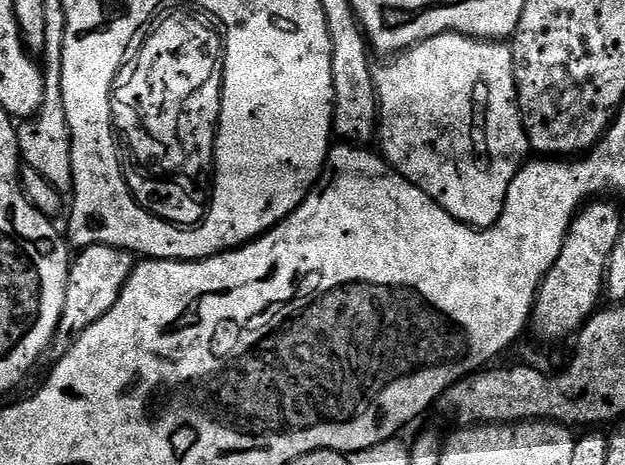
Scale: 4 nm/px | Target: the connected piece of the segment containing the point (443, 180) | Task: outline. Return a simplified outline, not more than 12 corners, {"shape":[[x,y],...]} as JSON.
{"shape":[[446,32],[374,69],[377,144],[488,228],[529,156],[506,43]]}

